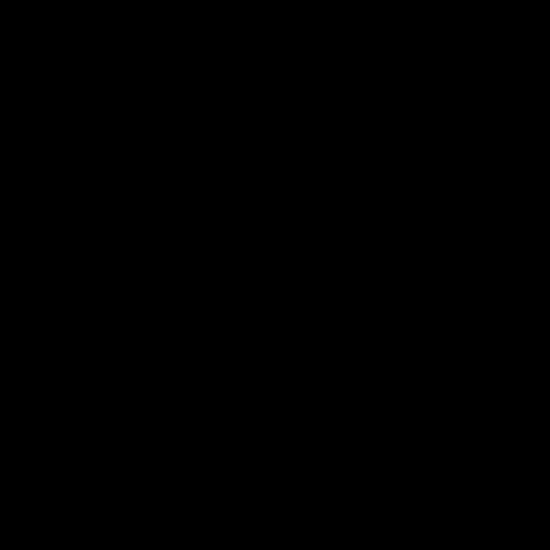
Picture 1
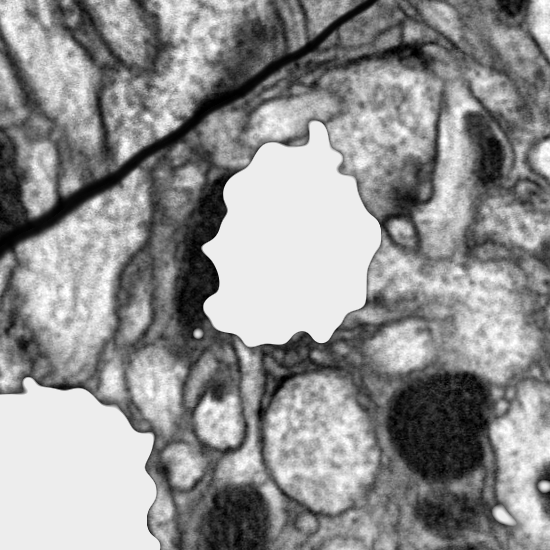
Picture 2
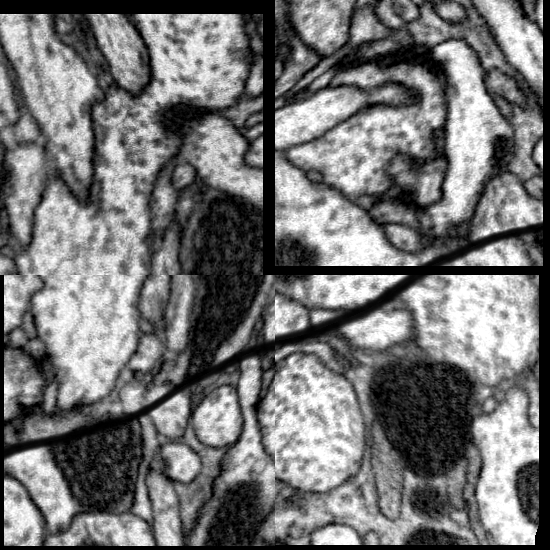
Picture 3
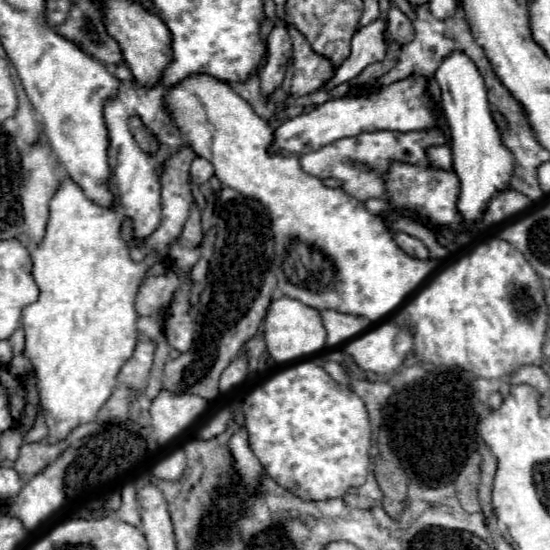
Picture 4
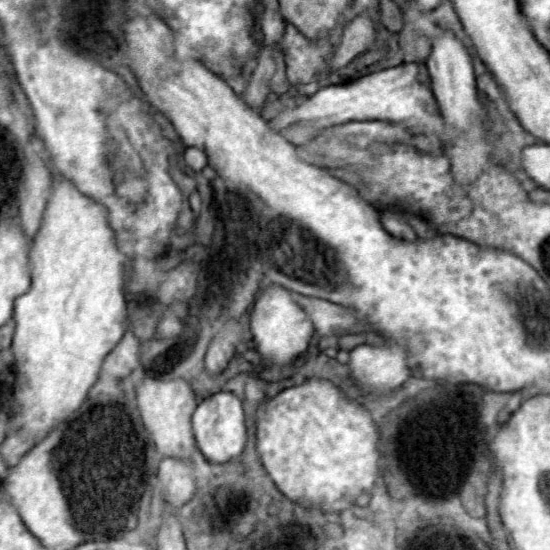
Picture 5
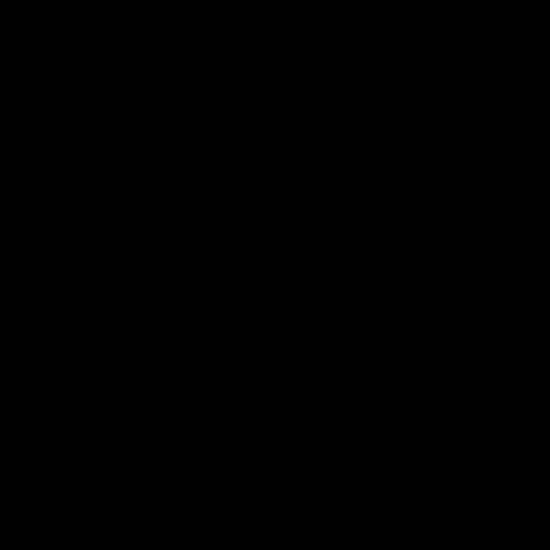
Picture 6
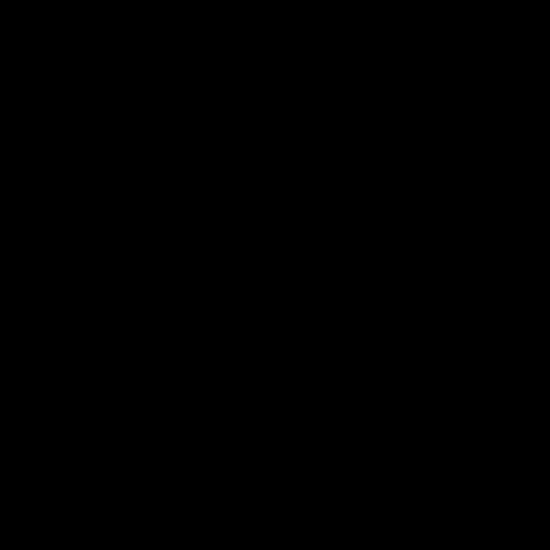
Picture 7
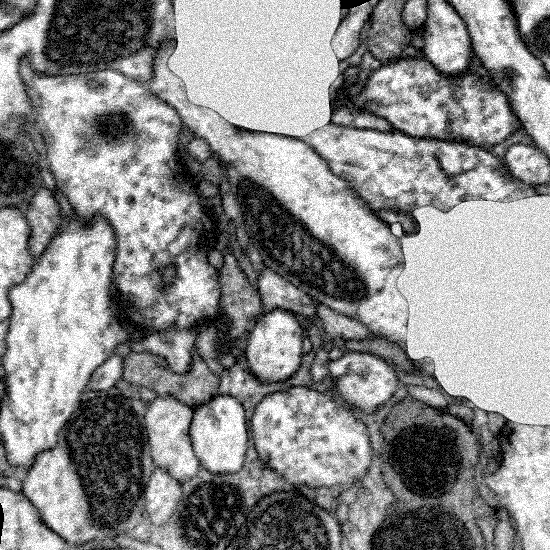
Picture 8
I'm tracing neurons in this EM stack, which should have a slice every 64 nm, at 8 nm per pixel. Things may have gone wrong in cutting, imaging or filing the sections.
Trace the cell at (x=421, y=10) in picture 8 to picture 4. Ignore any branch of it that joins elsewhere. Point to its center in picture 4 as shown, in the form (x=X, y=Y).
(x=443, y=5)

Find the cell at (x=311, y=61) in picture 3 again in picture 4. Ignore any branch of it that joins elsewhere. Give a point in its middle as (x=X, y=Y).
(x=312, y=73)

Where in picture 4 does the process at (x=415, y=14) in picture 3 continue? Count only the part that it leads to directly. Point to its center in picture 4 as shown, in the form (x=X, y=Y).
(x=402, y=29)

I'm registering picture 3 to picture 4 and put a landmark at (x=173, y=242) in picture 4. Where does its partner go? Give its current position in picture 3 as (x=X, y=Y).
(x=159, y=247)

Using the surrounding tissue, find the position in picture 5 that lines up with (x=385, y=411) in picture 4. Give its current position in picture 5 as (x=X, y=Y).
(x=395, y=424)

